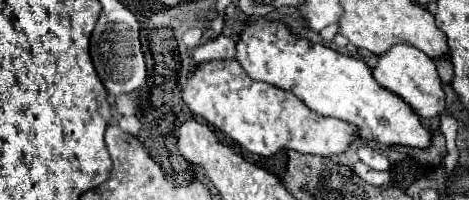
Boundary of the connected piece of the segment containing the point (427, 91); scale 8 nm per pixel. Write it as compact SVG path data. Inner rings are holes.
M399 43L399 45L393 45L387 53L379 55L377 67L373 69L373 77L381 87L385 87L385 89L397 93L401 99L405 99L423 119L431 119L445 109L445 93L443 93L441 79L437 75L433 59L411 45Z

